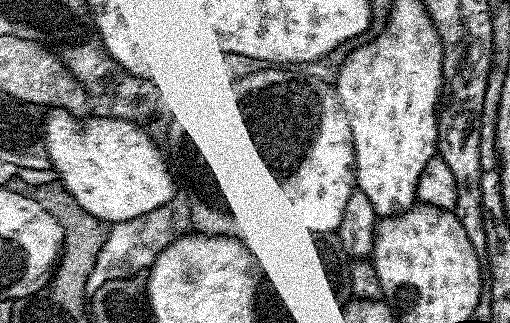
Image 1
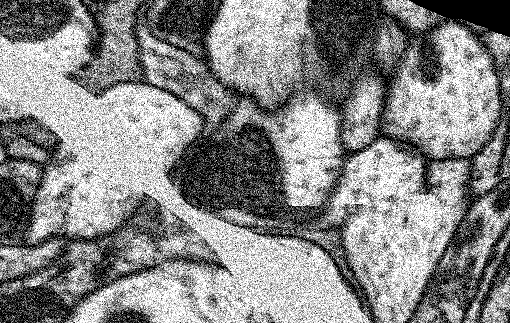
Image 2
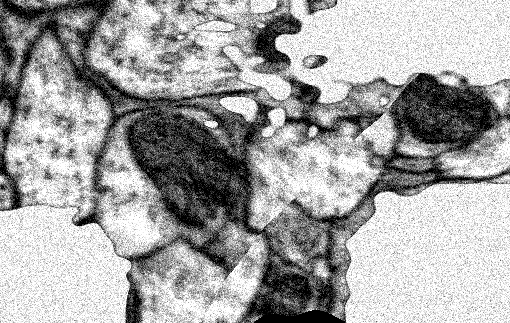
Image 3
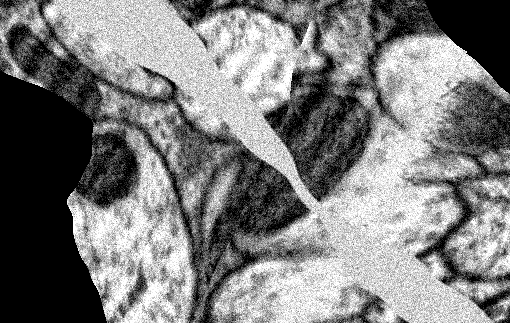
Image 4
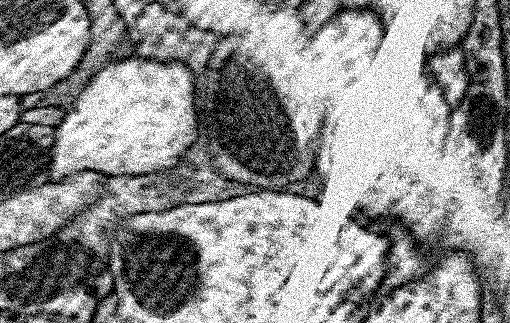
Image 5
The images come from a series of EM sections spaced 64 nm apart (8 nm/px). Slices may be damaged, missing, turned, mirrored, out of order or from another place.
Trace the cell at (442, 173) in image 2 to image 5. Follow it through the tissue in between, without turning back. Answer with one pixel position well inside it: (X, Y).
(447, 68)

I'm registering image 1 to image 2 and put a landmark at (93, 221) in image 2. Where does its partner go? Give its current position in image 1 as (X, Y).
(110, 133)

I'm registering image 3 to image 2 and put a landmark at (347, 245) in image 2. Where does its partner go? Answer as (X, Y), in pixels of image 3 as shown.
(110, 102)

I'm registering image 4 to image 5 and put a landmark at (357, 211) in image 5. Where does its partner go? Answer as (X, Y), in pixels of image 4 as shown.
(220, 289)

